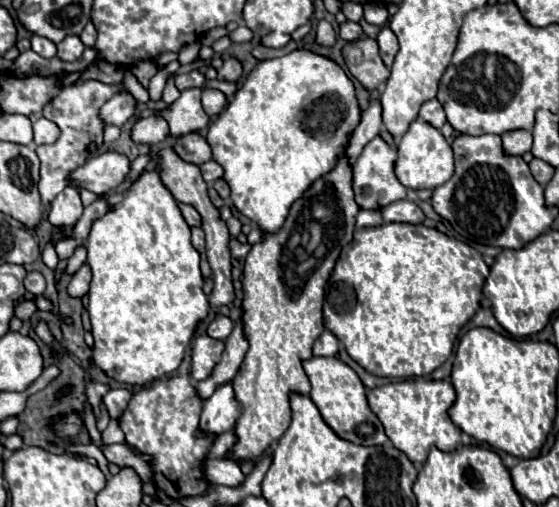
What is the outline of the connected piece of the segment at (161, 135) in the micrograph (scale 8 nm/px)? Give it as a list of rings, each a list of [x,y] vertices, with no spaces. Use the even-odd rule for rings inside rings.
[[[150,115],[150,117],[138,119],[134,129],[132,129],[132,139],[136,143],[146,143],[146,145],[162,143],[168,135],[170,135],[168,123],[160,115]]]

